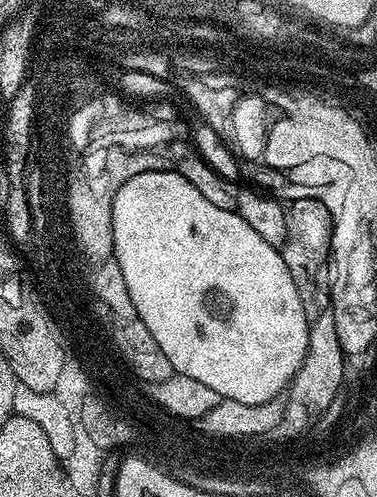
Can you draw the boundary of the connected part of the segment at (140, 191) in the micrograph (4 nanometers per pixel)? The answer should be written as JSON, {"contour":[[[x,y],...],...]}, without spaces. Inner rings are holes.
{"contour":[[[177,170],[139,173],[131,178],[130,183],[117,188],[113,202],[113,250],[119,264],[119,278],[126,283],[129,291],[128,299],[133,302],[143,326],[147,326],[147,330],[151,330],[151,335],[155,337],[155,342],[159,342],[159,349],[167,354],[167,362],[176,362],[177,368],[197,375],[204,384],[219,394],[222,401],[262,404],[278,399],[289,388],[291,379],[300,370],[307,354],[311,320],[309,316],[305,317],[306,301],[299,294],[279,248],[264,241],[237,210],[223,210],[215,206],[215,202],[207,202],[207,198],[203,198],[203,194],[195,190],[193,180],[180,176],[181,174]]]}

